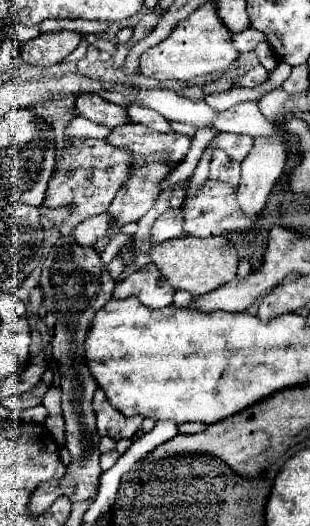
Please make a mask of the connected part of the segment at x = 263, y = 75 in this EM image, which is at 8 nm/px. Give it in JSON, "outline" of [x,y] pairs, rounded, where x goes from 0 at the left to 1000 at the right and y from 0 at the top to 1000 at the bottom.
{"outline":[[[823,124],[790,146],[777,146],[765,154],[771,165],[835,165],[868,150],[868,135],[848,124]]]}

